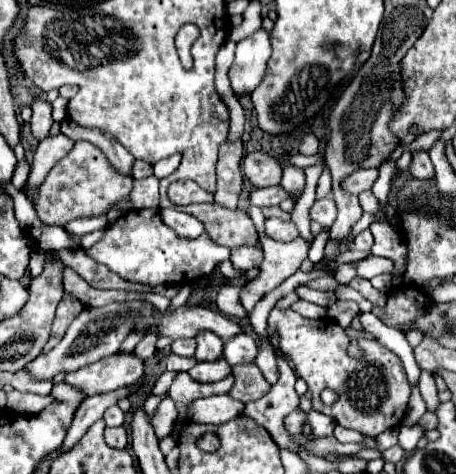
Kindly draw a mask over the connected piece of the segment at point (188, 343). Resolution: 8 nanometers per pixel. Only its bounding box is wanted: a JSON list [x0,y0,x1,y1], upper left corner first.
[171,338,195,358]

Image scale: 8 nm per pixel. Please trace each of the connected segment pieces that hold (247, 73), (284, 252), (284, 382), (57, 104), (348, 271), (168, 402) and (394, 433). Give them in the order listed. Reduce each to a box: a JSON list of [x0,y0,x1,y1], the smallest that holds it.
[[229,28,271,96],[241,206,311,312],[243,356,299,450],[52,96,68,122],[334,262,356,285],[149,396,179,440],[376,429,398,452]]

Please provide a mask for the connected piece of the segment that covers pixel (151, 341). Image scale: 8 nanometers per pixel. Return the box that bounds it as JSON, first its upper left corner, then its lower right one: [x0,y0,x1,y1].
[133,334,159,360]

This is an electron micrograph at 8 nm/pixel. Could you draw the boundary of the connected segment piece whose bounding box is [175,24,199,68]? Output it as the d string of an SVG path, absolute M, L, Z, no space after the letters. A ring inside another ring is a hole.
M185 24L181 26L181 30L177 32L177 38L175 38L175 44L177 44L177 52L179 52L179 58L181 58L181 64L187 68L187 60L189 60L189 68L193 66L193 56L191 56L191 48L189 48L189 58L187 58L187 42L193 42L199 38L199 28L195 24Z

